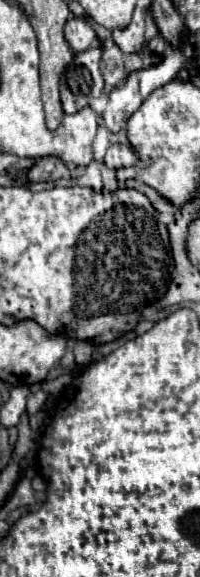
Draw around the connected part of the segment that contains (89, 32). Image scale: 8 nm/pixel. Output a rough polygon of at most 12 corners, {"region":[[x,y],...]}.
{"region":[[85,19],[65,23],[65,39],[75,53],[87,51],[95,31]]}

